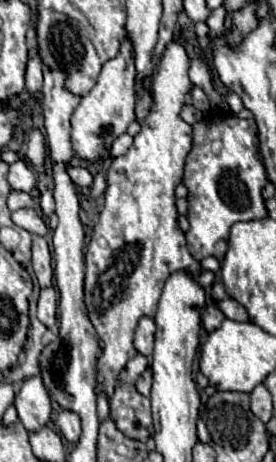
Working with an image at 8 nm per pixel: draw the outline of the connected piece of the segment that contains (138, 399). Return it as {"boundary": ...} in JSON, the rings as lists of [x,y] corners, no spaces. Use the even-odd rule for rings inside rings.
{"boundary":[[[138,354],[136,358],[132,358],[132,362],[128,362],[126,370],[120,374],[120,384],[110,400],[110,418],[128,438],[140,442],[146,442],[146,438],[154,434],[150,398],[144,398],[134,388],[138,376],[146,368],[148,368],[146,356]]]}

